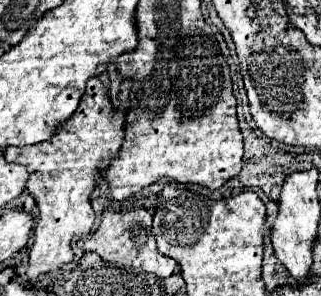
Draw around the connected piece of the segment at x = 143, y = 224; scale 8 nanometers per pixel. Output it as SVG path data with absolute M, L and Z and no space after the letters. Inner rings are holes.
M107 209L103 213L101 225L95 233L91 233L89 239L79 241L79 249L97 253L103 261L115 263L115 265L127 265L127 267L139 267L147 273L153 273L155 277L169 277L175 273L177 263L157 251L157 241L153 239L151 231L151 213L147 209L131 209L129 213L115 213Z

